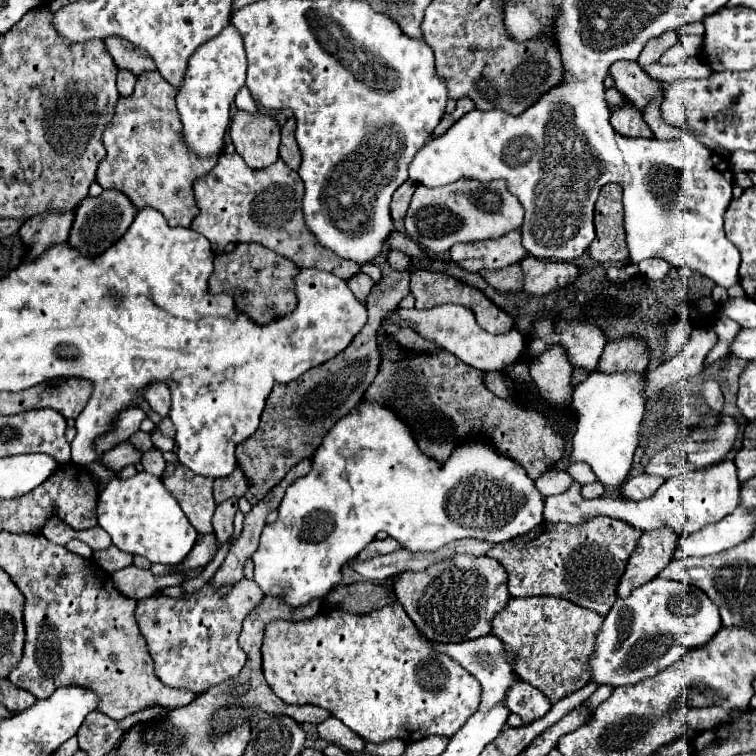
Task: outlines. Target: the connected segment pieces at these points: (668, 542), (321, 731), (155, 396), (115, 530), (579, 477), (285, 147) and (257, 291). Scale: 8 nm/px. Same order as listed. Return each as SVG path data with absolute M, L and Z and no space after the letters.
M664 528L644 532L620 580L618 598L628 598L632 590L656 578L658 572L664 570L666 564L672 560L678 540L680 540L678 534L672 534L672 530L664 530Z
M328 718L324 722L318 724L318 736L330 744L336 744L348 752L362 752L364 750L364 740L352 732L348 726L344 726L340 720L336 718Z
M154 382L146 390L146 400L148 400L150 408L154 412L158 412L162 418L168 416L168 412L170 412L170 390L168 390L168 386L164 386L160 382Z
M138 472L128 480L118 476L108 480L98 500L98 524L112 536L114 546L158 564L180 564L198 536L176 498L162 486L158 476L148 472Z
M570 462L566 471L582 486L597 481L590 466L584 462Z
M288 118L286 124L282 126L280 158L282 158L292 170L298 170L298 166L300 166L300 152L298 152L298 144L296 144L296 140L294 140L294 128L296 128L296 118Z
M238 244L230 254L218 254L214 258L214 272L210 276L210 292L232 294L236 306L244 310L256 324L268 324L278 316L290 314L296 308L294 276L300 268L288 258L260 246L260 244Z

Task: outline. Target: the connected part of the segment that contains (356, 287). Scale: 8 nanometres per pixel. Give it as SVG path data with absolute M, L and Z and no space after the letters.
M356 274L356 276L352 276L350 280L348 280L348 286L350 286L350 290L356 294L356 298L360 298L362 302L364 302L364 296L370 292L370 288L374 286L374 282L372 282L372 278L370 276L366 276L366 274Z

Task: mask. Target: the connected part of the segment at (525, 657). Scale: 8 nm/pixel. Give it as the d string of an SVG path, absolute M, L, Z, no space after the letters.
M510 598L494 616L492 634L504 644L508 662L512 662L516 676L538 688L550 704L556 704L590 682L588 658L594 654L596 634L602 622L604 616L580 608L564 598Z

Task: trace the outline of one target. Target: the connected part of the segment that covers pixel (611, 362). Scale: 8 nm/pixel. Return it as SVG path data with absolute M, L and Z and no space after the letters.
M624 336L606 344L598 370L606 374L624 372L624 370L644 372L648 368L648 362L650 358L648 358L646 340L636 336Z

